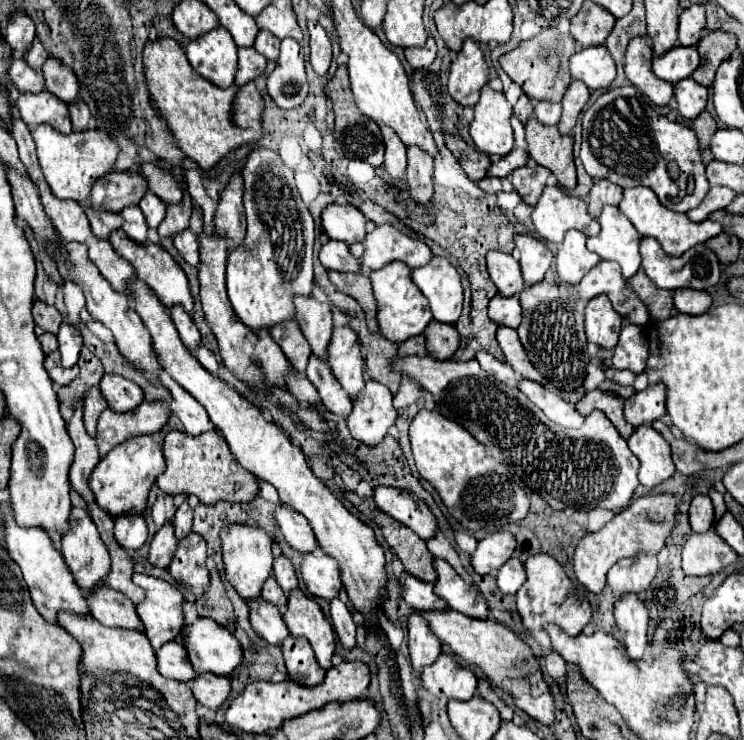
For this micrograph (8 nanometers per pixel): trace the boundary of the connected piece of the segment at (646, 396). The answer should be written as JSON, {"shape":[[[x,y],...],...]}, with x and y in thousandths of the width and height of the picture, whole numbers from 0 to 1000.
{"shape":[[[872,520],[840,542],[840,566],[851,577],[872,574],[894,561],[894,520]]]}

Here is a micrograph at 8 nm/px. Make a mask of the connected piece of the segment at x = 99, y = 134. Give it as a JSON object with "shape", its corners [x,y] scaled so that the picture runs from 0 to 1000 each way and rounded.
{"shape":[[[50,169],[44,177],[44,191],[50,193],[50,212],[58,228],[58,236],[69,253],[69,261],[79,269],[98,269],[103,274],[114,274],[120,269],[122,250],[149,234],[152,220],[157,215],[160,199],[149,191],[149,185],[138,177],[109,177],[79,182],[69,169]]]}

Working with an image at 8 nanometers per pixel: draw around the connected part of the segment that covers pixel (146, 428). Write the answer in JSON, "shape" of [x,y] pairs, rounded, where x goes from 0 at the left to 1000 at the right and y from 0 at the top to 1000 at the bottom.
{"shape":[[[222,542],[190,545],[184,553],[171,558],[157,558],[144,550],[133,564],[128,588],[133,615],[141,618],[152,604],[176,591],[214,585],[214,580],[224,572],[227,558],[230,555]]]}

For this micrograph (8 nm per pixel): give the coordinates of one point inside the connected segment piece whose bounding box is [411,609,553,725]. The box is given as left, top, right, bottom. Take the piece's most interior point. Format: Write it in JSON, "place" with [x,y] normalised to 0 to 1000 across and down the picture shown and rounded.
{"place":[685,899]}

